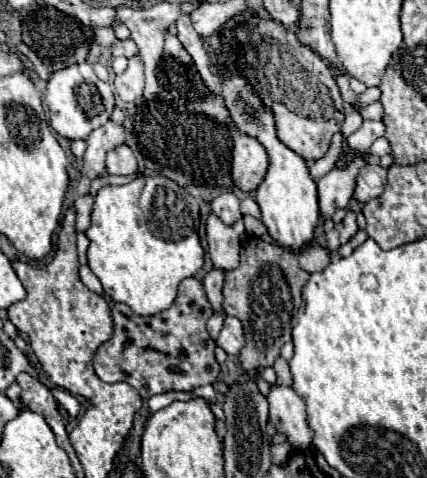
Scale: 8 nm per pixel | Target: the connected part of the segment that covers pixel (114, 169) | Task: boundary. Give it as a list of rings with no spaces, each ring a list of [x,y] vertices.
[[[120,145],[114,151],[108,153],[106,157],[106,167],[110,175],[136,175],[138,173],[138,165],[136,165],[136,157],[132,153],[132,149],[128,145]]]

